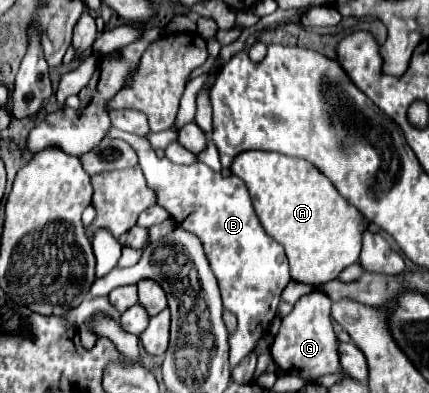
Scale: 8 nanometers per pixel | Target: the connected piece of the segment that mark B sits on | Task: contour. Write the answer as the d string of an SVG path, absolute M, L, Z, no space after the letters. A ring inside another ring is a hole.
M121 130L119 138L129 142L137 152L147 184L157 192L157 204L161 204L179 226L199 236L219 282L223 306L231 310L239 322L237 332L229 336L229 362L231 368L235 368L251 353L259 336L267 332L269 322L277 316L279 296L291 280L283 246L271 240L263 230L251 206L247 186L235 174L223 178L205 164L175 166L167 158L159 158L147 138Z

